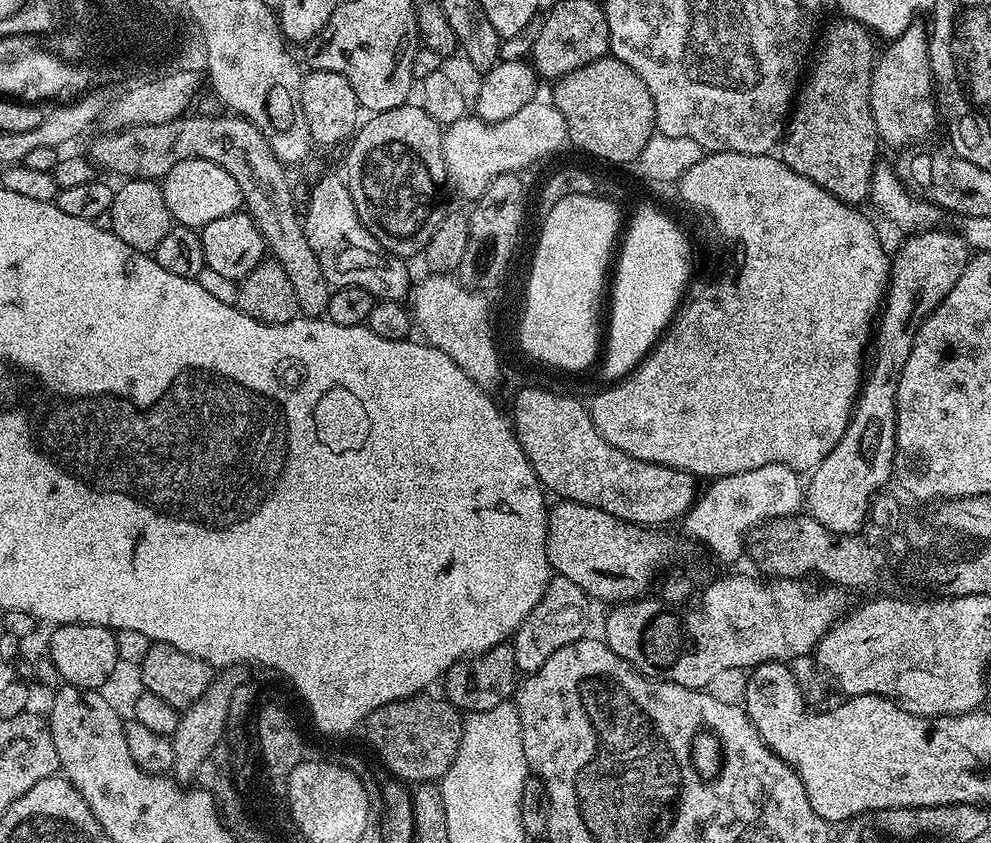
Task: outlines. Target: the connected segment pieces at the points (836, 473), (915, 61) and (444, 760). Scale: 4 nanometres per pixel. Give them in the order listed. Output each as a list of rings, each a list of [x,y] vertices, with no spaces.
[[[937,226],[931,228],[928,231],[917,232],[907,237],[905,244],[897,250],[896,256],[891,257],[890,271],[888,273],[888,283],[886,285],[886,291],[884,293],[884,299],[882,301],[882,307],[878,313],[878,319],[874,324],[874,335],[870,340],[870,359],[866,364],[866,371],[864,373],[864,379],[860,386],[860,395],[856,397],[855,404],[852,405],[852,416],[848,420],[846,430],[842,434],[842,438],[838,442],[838,446],[834,446],[834,450],[830,450],[830,454],[824,461],[821,462],[816,468],[813,468],[810,475],[806,480],[806,512],[809,517],[812,517],[821,523],[822,526],[828,528],[832,532],[836,532],[838,535],[850,535],[856,534],[861,531],[859,529],[863,526],[864,520],[869,519],[870,509],[874,497],[888,484],[888,479],[891,481],[894,476],[894,465],[896,463],[896,387],[900,381],[900,375],[902,370],[906,366],[906,358],[910,358],[910,350],[914,346],[914,338],[918,334],[918,330],[922,326],[922,322],[930,313],[935,310],[937,305],[940,304],[942,298],[946,298],[946,294],[950,294],[950,290],[954,290],[954,282],[958,282],[958,278],[962,274],[962,270],[966,270],[970,259],[970,249],[967,242],[963,239],[960,233],[956,230],[951,232],[943,232],[943,227]]]
[[[917,22],[911,24],[900,36],[887,45],[884,57],[875,61],[872,69],[872,85],[870,86],[870,110],[874,114],[876,129],[881,141],[885,145],[893,144],[896,150],[905,146],[916,146],[919,140],[924,140],[936,128],[938,124],[938,100],[934,95],[934,81],[932,67],[930,66],[930,54],[928,53],[929,33],[925,25]]]
[[[426,692],[384,703],[364,723],[366,736],[393,777],[408,784],[439,781],[459,748],[463,717],[459,709]]]

